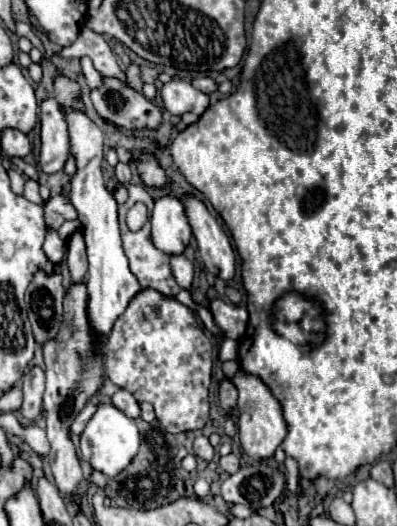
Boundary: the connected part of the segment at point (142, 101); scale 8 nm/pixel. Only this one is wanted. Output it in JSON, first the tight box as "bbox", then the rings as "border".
{"bbox":[92,78,162,132],"border":[[[104,78],[98,90],[92,90],[92,102],[96,112],[126,132],[158,130],[162,124],[162,112],[140,92],[124,86],[118,78]]]}

